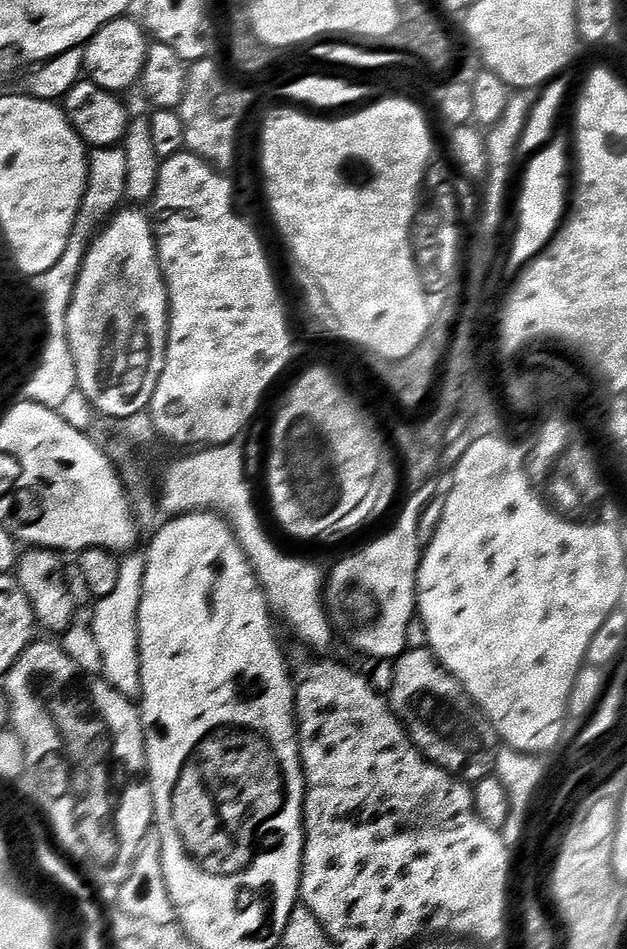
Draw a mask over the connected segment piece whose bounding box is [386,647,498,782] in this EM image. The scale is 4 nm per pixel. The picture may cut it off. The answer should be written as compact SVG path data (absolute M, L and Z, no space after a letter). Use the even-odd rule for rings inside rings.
M427 647L409 648L396 657L394 686L386 694L386 699L392 705L393 714L407 728L414 746L431 764L465 782L493 775L498 737L491 722L484 719L466 689L440 665Z

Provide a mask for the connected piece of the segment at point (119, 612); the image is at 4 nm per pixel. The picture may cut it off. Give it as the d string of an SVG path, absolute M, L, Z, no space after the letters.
M128 554L121 559L118 570L118 583L110 594L99 597L91 609L90 626L94 630L94 638L98 642L98 650L102 654L102 676L109 686L118 690L133 702L139 701L142 690L142 674L140 673L140 603L144 593L146 578L145 557Z

